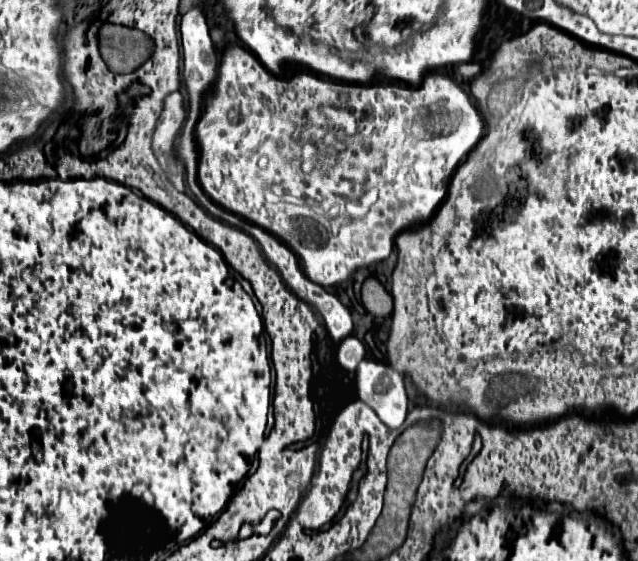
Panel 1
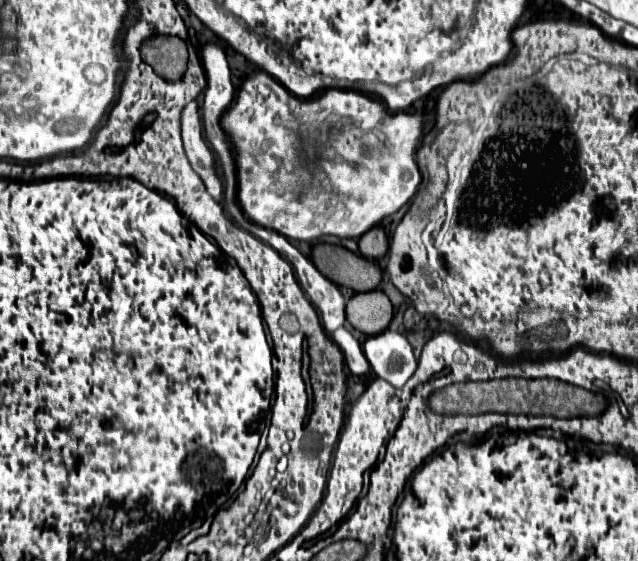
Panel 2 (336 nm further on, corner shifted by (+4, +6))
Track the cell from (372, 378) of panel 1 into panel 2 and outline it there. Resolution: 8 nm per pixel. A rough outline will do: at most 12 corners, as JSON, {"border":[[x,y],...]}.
{"border":[[385,330],[365,342],[373,372],[403,388],[417,368],[411,344]]}

